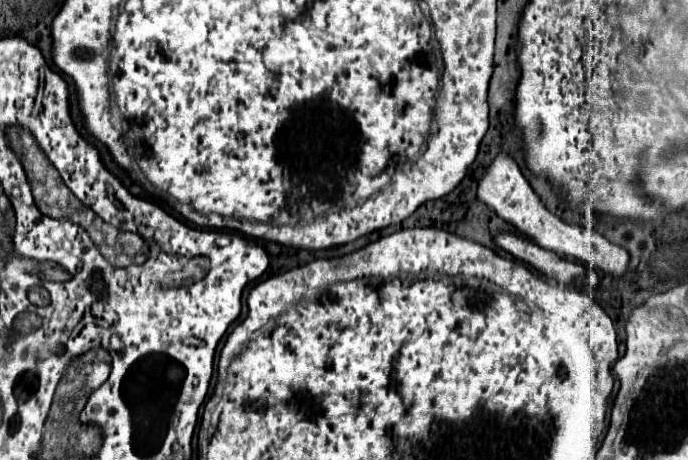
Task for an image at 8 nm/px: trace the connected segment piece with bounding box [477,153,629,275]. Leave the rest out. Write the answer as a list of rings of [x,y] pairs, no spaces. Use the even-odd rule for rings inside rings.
[[[499,153],[493,163],[485,169],[481,181],[477,183],[477,199],[483,201],[487,207],[491,207],[501,219],[507,223],[515,225],[521,233],[529,235],[539,247],[549,249],[557,255],[571,255],[581,261],[587,261],[591,265],[597,265],[599,269],[613,273],[613,275],[623,275],[629,263],[629,253],[623,247],[617,247],[609,243],[603,235],[597,231],[589,231],[581,225],[569,225],[561,221],[557,215],[553,215],[539,195],[531,189],[529,181],[523,177],[519,165],[513,161],[513,157]]]

